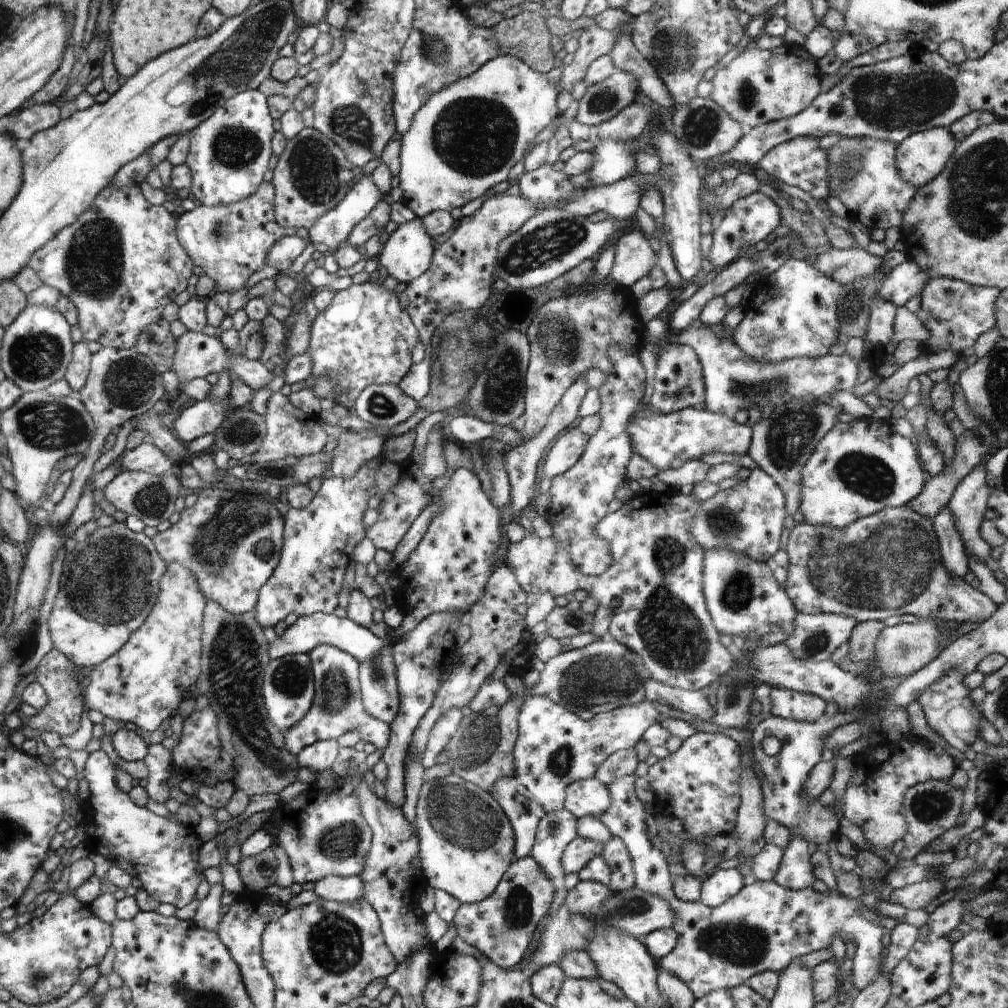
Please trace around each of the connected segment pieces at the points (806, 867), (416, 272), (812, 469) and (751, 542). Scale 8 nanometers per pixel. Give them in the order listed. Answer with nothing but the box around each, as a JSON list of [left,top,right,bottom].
[[773,836,815,890],[376,217,435,284],[799,421,927,529],[690,467,786,563]]

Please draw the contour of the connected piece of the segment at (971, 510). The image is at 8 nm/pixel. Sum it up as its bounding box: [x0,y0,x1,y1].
[948,466,991,563]

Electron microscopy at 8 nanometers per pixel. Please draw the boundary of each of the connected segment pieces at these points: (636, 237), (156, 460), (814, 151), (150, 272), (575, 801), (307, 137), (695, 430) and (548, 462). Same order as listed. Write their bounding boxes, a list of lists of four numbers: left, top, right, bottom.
[[610,226,657,288],[118,443,181,476],[758,135,830,199],[28,185,192,349],[564,776,611,819],[271,127,362,230],[626,403,752,472],[542,428,589,479]]

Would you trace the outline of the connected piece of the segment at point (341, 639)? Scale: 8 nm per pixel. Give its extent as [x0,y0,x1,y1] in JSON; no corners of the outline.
[267,613,386,662]

